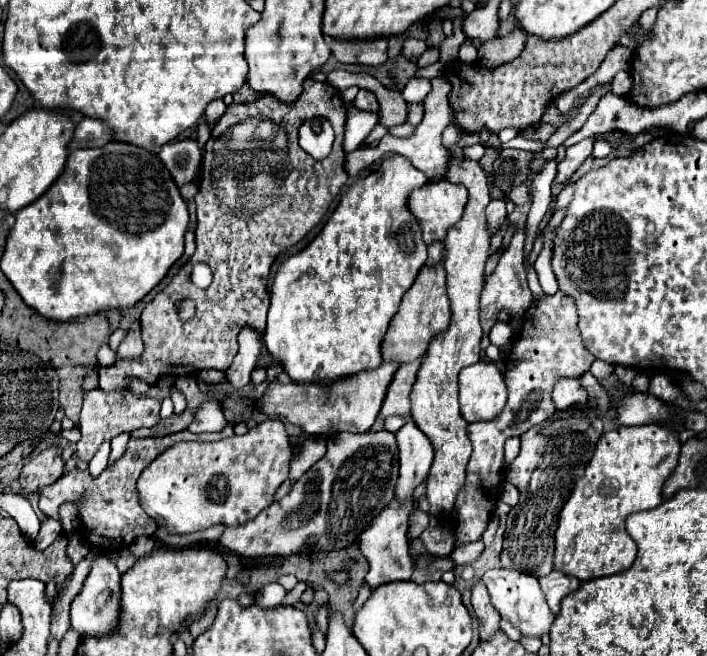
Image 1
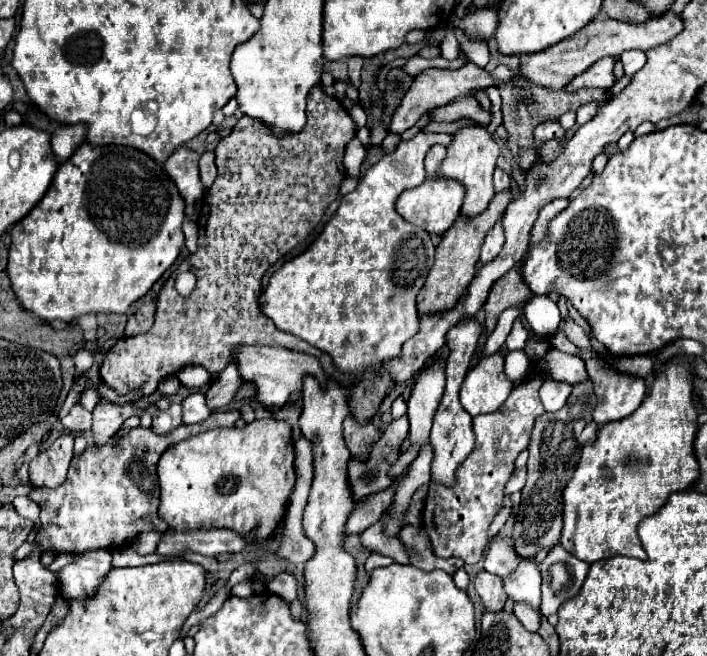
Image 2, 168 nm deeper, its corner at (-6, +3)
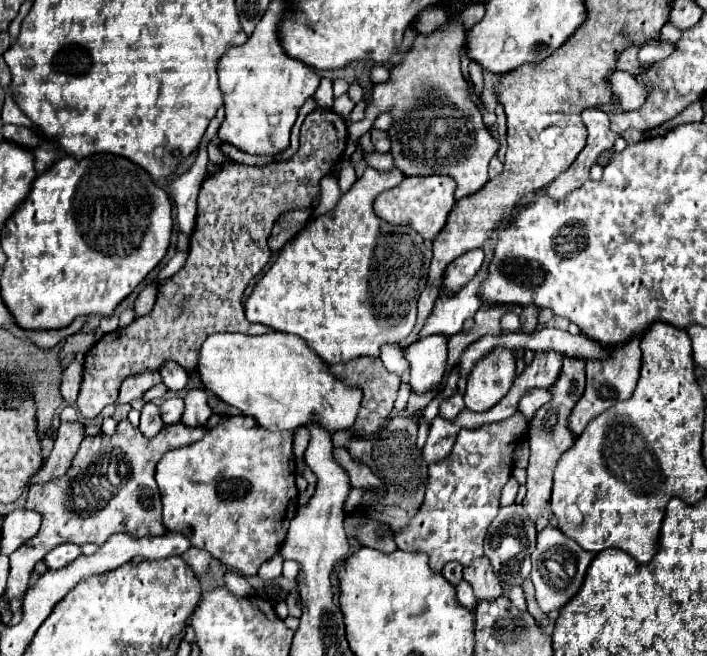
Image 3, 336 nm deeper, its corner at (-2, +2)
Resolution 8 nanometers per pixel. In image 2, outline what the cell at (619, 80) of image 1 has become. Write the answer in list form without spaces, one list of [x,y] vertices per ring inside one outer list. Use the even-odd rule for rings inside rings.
[[[624,51],[624,53],[620,55],[620,59],[622,59],[622,63],[624,63],[626,75],[632,77],[632,75],[646,63],[646,53],[644,53],[644,51]]]

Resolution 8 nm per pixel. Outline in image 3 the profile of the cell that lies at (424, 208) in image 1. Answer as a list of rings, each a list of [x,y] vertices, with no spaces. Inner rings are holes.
[[[410,176],[398,184],[396,190],[382,192],[374,202],[374,210],[382,220],[390,224],[412,226],[424,240],[434,240],[434,236],[444,228],[446,218],[456,204],[454,190],[456,182],[448,176]]]

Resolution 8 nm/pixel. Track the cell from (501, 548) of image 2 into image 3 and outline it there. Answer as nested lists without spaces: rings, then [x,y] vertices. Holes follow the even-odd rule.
[[[510,504],[506,508],[500,508],[498,516],[490,524],[488,534],[484,538],[484,554],[490,560],[494,574],[502,584],[520,586],[530,576],[530,568],[532,568],[530,554],[534,546],[536,546],[536,528],[528,518],[528,514],[524,512],[522,504]]]

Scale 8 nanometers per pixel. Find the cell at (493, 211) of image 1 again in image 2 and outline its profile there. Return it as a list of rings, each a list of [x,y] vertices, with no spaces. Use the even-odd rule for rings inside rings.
[[[498,221],[496,227],[484,239],[484,245],[482,245],[482,251],[480,251],[480,263],[492,261],[500,253],[502,245],[504,245],[504,231],[502,231],[502,225]]]

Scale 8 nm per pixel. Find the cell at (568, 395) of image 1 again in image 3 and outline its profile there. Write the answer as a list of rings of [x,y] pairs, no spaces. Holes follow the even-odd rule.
[[[534,388],[534,390],[528,390],[528,392],[522,396],[522,400],[518,402],[518,410],[520,410],[526,418],[532,418],[534,412],[536,412],[540,406],[544,406],[548,400],[552,400],[550,390],[546,390],[546,388]]]

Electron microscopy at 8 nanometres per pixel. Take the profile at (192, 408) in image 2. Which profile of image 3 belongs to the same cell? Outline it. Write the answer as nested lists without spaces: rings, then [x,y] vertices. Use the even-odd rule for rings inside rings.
[[[170,398],[160,406],[164,424],[178,424],[184,414],[184,400],[182,398]]]

